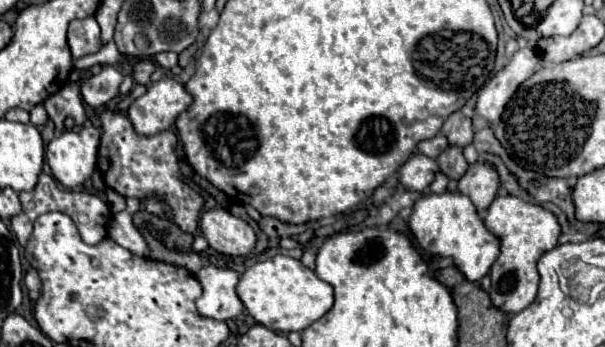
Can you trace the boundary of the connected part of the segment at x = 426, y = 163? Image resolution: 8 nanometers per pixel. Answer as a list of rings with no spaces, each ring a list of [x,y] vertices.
[[[417,151],[399,169],[399,181],[401,181],[401,185],[409,187],[411,191],[425,191],[433,183],[437,171],[439,171],[437,159],[431,159]]]

